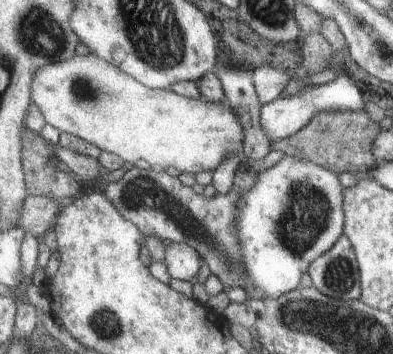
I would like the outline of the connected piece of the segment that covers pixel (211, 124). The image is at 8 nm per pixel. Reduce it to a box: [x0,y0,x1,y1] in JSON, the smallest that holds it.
[32,52,248,176]

